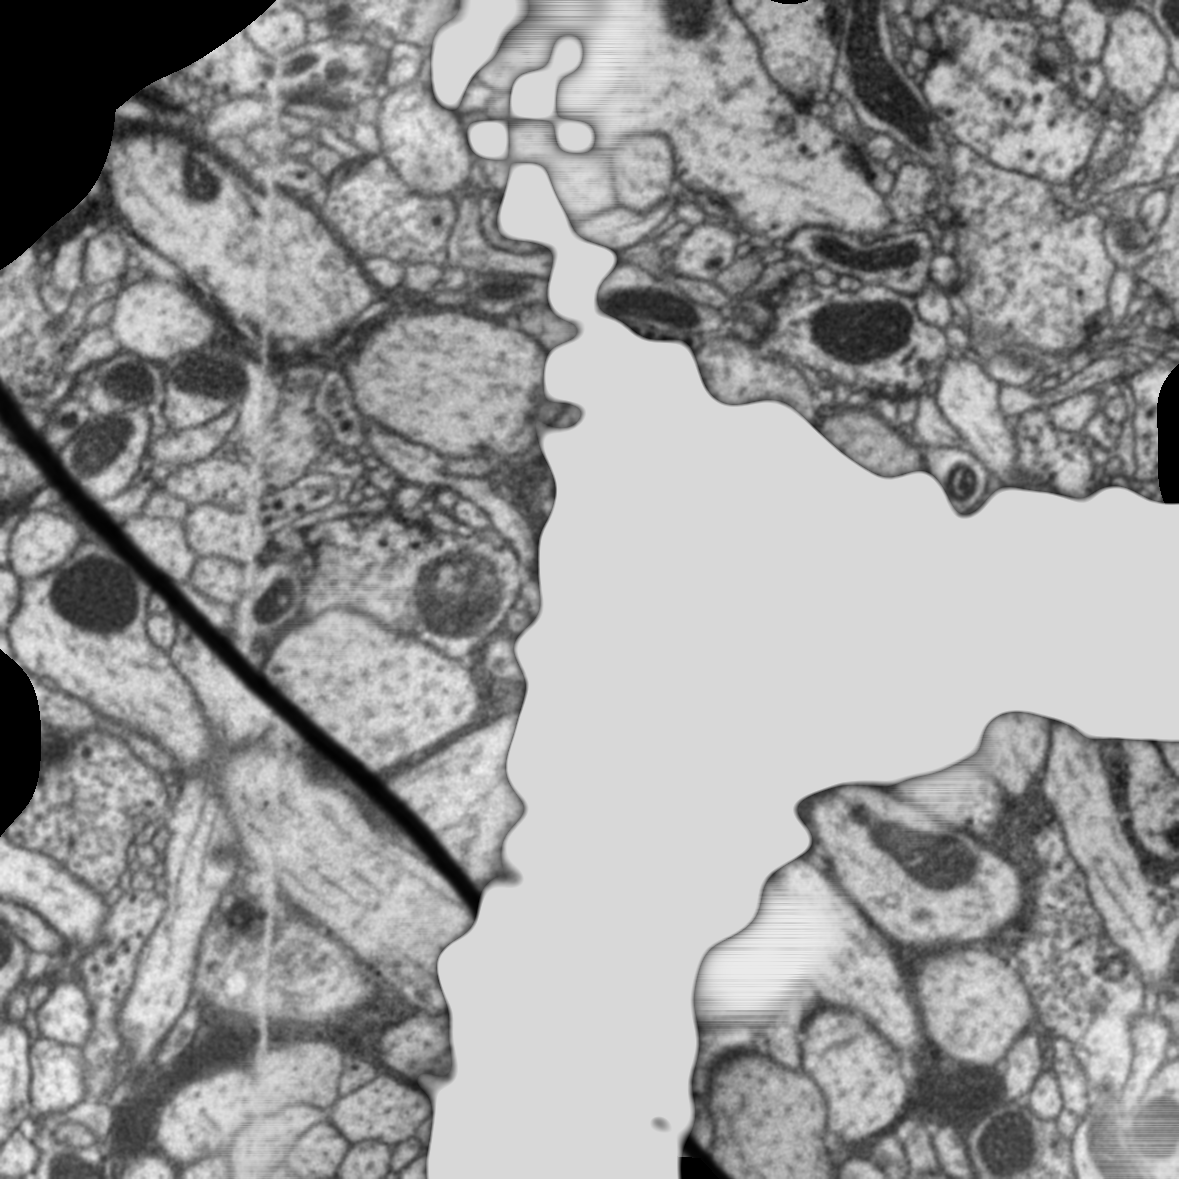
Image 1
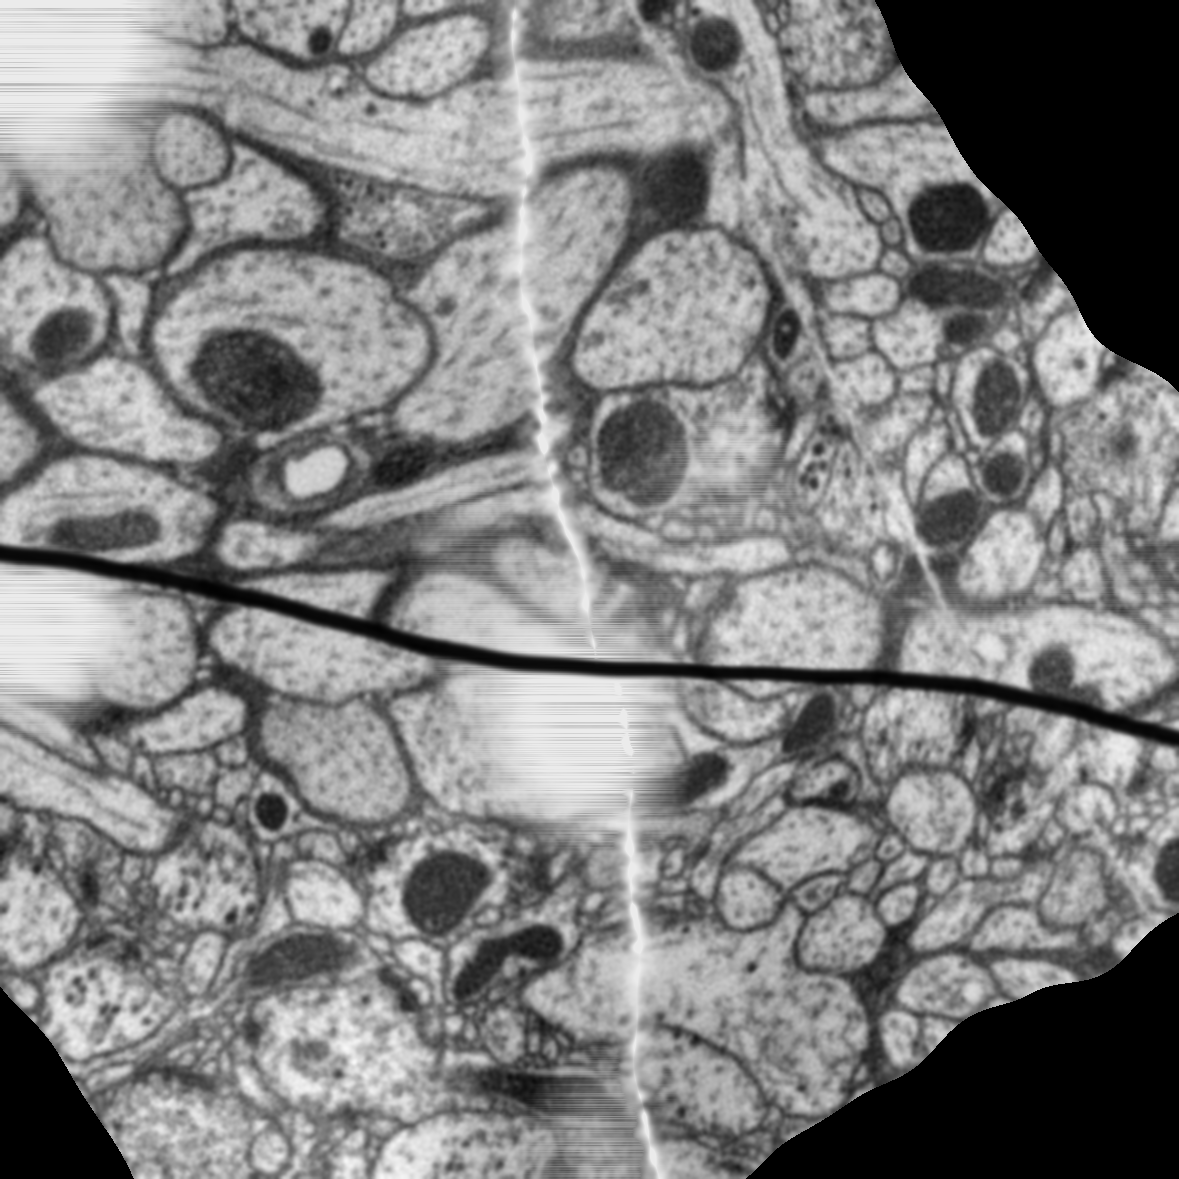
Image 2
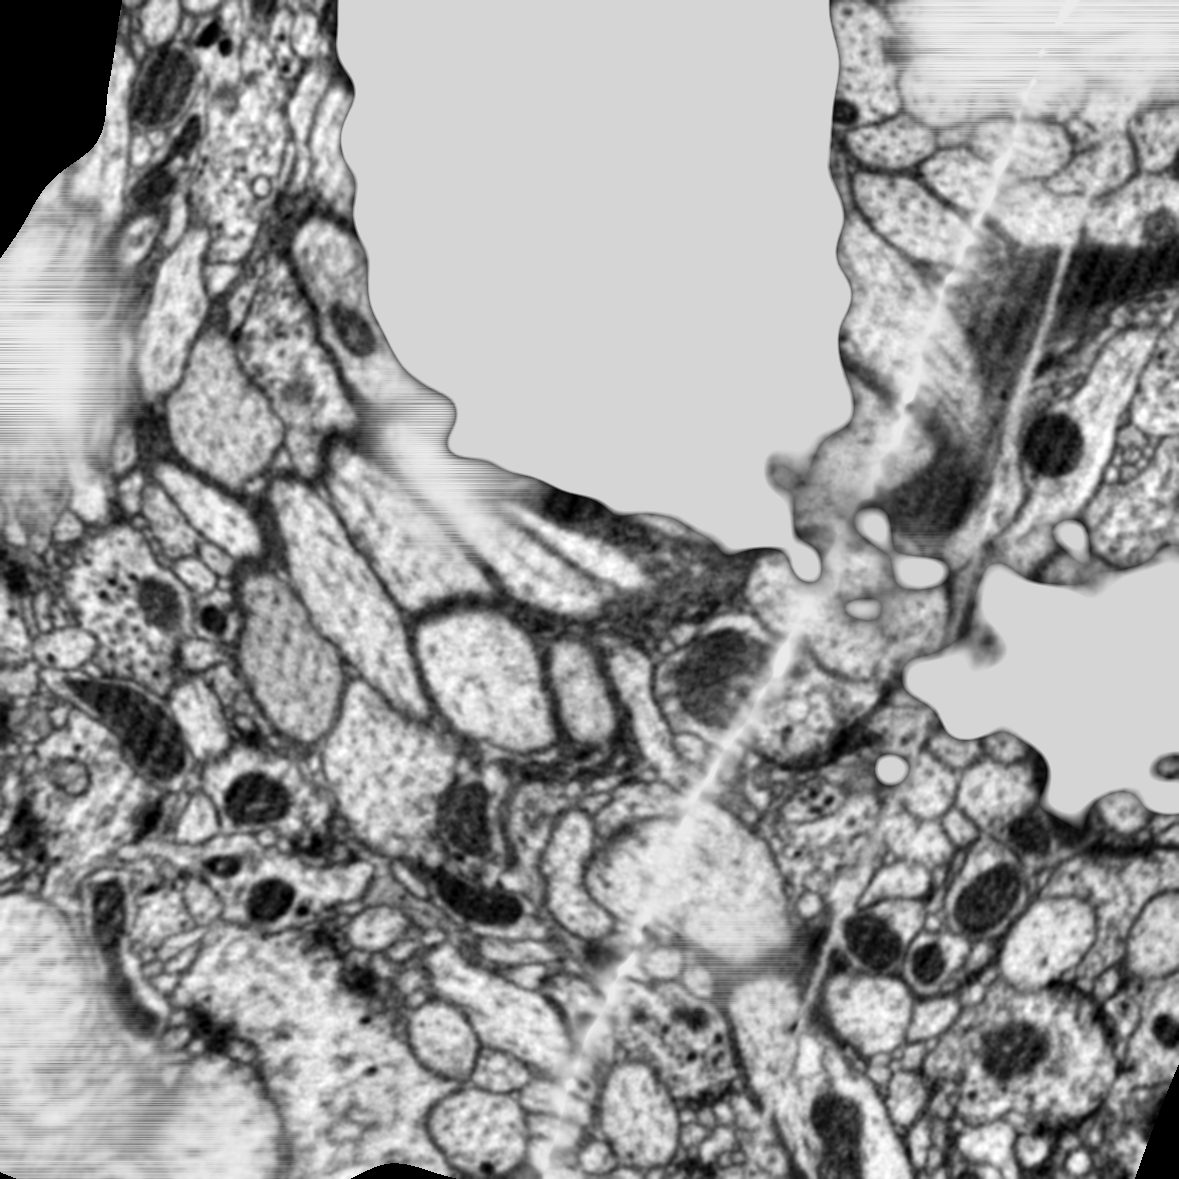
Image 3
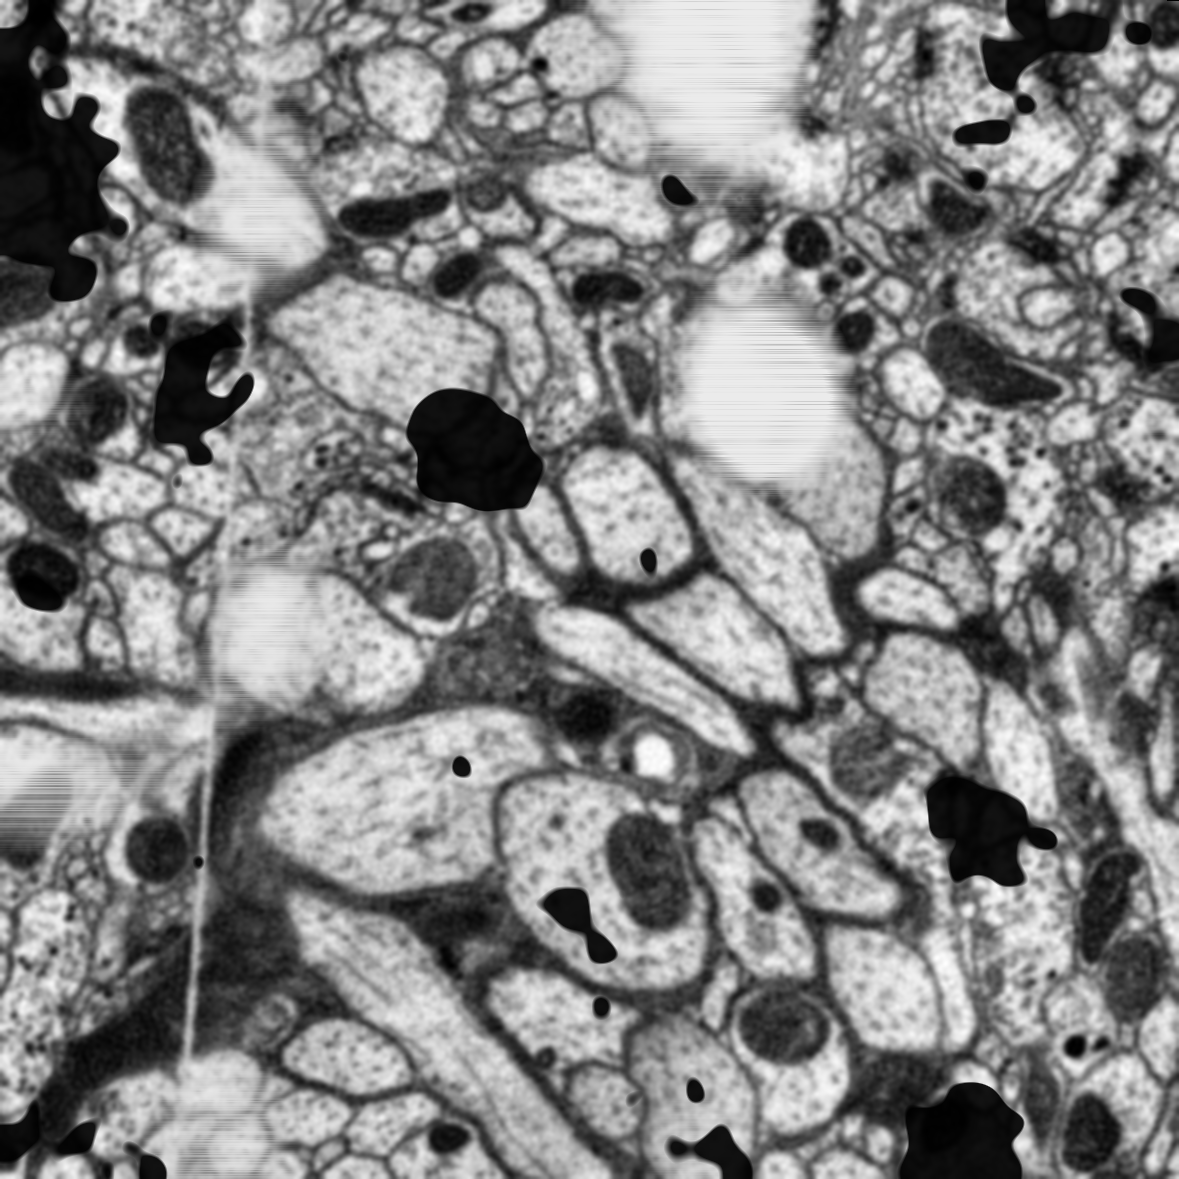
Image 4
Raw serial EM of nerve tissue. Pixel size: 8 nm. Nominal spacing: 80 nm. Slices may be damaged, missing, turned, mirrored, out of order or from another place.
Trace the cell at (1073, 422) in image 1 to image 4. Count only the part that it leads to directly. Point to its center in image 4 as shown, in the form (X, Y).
(1078, 422)

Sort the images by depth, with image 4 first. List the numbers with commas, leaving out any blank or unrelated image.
4, 3, 2, 1

